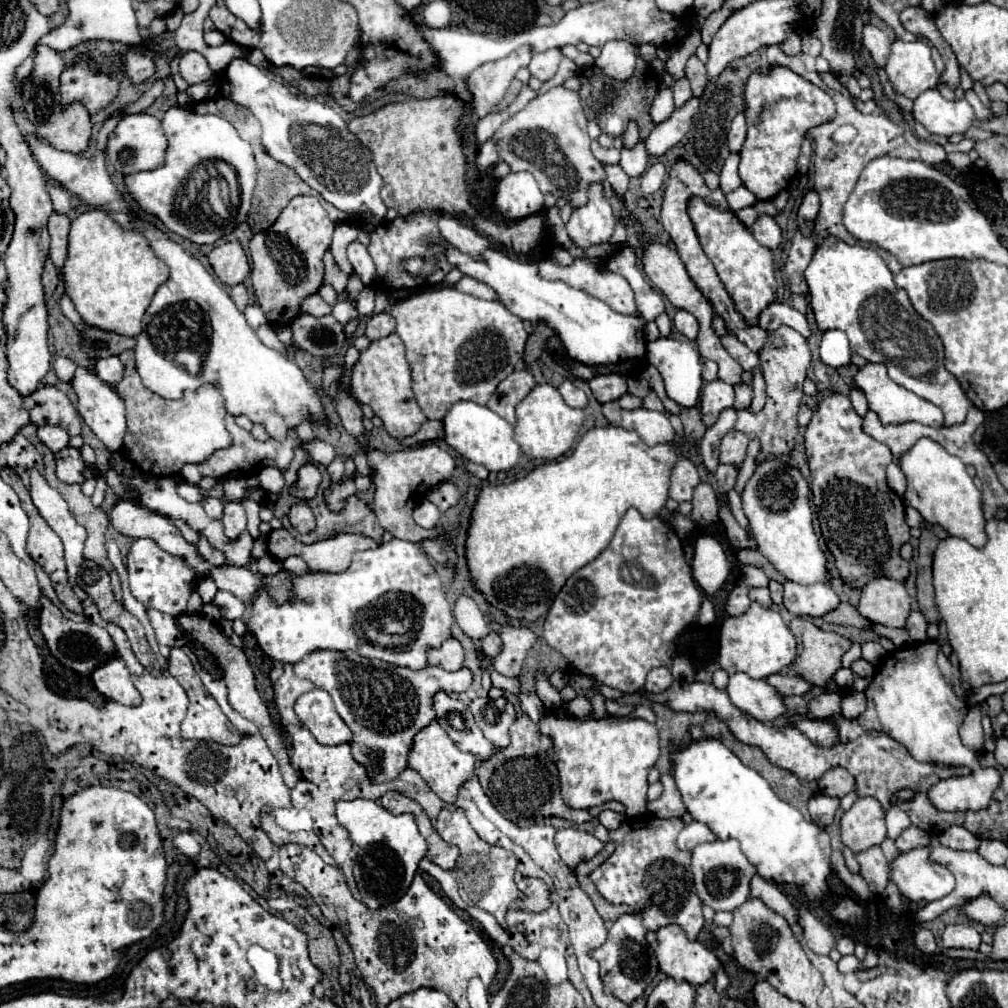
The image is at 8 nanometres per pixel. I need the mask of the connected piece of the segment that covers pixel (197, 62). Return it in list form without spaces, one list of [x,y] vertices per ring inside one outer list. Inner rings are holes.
[[[185,52],[179,60],[179,74],[189,84],[199,84],[211,78],[211,68],[199,52]]]

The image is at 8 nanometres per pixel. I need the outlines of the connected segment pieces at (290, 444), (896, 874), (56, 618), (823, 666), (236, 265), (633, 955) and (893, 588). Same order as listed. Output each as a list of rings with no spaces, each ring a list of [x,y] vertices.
[[[231,414],[225,418],[225,422],[227,422],[227,430],[229,430],[231,436],[233,436],[233,444],[231,444],[229,448],[225,448],[225,450],[217,450],[207,462],[197,464],[195,468],[181,468],[181,476],[183,476],[189,484],[197,484],[203,476],[225,478],[227,474],[241,474],[241,472],[247,472],[247,476],[251,476],[251,474],[257,474],[257,472],[259,472],[261,468],[265,468],[265,466],[275,466],[275,468],[279,468],[279,470],[287,470],[289,464],[291,464],[291,460],[293,460],[295,448],[301,446],[301,440],[299,440],[299,436],[295,434],[295,430],[287,432],[285,440],[269,438],[269,440],[265,440],[265,442],[257,442],[257,440],[251,436],[251,432],[247,432],[247,430],[243,430],[243,428],[239,428],[239,426],[235,424],[235,420],[233,420]]]
[[[919,846],[899,852],[891,862],[891,882],[911,900],[939,900],[955,888],[953,874],[943,864],[931,860],[929,854],[931,848]]]
[[[41,596],[41,612],[39,612],[39,622],[41,622],[41,632],[47,640],[47,646],[51,654],[67,668],[79,672],[79,674],[91,674],[101,662],[105,662],[109,656],[115,656],[117,650],[113,646],[111,636],[107,634],[105,628],[89,624],[89,622],[73,622],[61,614],[61,610],[47,598]]]
[[[793,618],[789,628],[791,628],[793,636],[797,638],[797,658],[787,668],[787,672],[785,672],[785,668],[781,672],[803,676],[815,686],[825,686],[835,676],[835,672],[841,668],[841,656],[845,654],[845,650],[851,648],[853,642],[845,636],[835,634],[835,632],[823,632],[811,620],[805,620],[805,618]]]
[[[225,242],[209,252],[209,264],[221,284],[241,284],[249,276],[249,260],[239,242]]]
[[[623,914],[613,922],[607,942],[591,952],[591,956],[601,964],[601,980],[605,992],[617,996],[625,1004],[631,1004],[635,998],[639,998],[659,970],[657,960],[653,958],[649,944],[645,940],[645,934],[647,930],[637,914]]]
[[[879,576],[861,590],[859,612],[875,624],[903,628],[911,612],[911,598],[903,582]]]

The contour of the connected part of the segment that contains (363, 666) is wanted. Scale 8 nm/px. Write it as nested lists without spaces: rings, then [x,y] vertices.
[[[351,650],[309,652],[293,664],[293,672],[331,694],[339,716],[353,732],[353,758],[367,768],[373,782],[395,780],[407,768],[407,754],[411,750],[413,736],[433,720],[435,692],[459,694],[473,682],[473,674],[467,668],[447,672],[439,666],[427,666],[415,672],[383,660],[365,658]]]

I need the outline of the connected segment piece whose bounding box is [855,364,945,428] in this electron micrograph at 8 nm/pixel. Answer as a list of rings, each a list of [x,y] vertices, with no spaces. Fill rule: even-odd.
[[[867,364],[863,368],[859,368],[857,376],[855,376],[855,384],[865,392],[869,408],[873,412],[877,412],[881,424],[903,424],[903,422],[919,422],[925,426],[943,426],[943,412],[939,406],[931,404],[929,400],[923,400],[921,396],[913,394],[911,390],[895,384],[889,376],[887,376],[887,368],[885,364]]]

